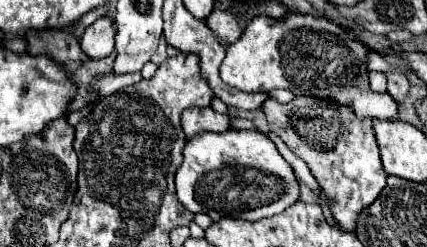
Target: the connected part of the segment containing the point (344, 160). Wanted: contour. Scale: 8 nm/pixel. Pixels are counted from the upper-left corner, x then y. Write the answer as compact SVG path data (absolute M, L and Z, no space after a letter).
M295 97L285 105L277 103L275 99L267 99L263 103L263 111L269 121L269 129L309 165L321 189L329 199L335 201L331 211L337 219L337 225L341 229L349 227L353 231L355 215L359 215L363 207L377 199L387 179L379 159L373 123L351 117L351 111L339 103L327 103L313 97Z

